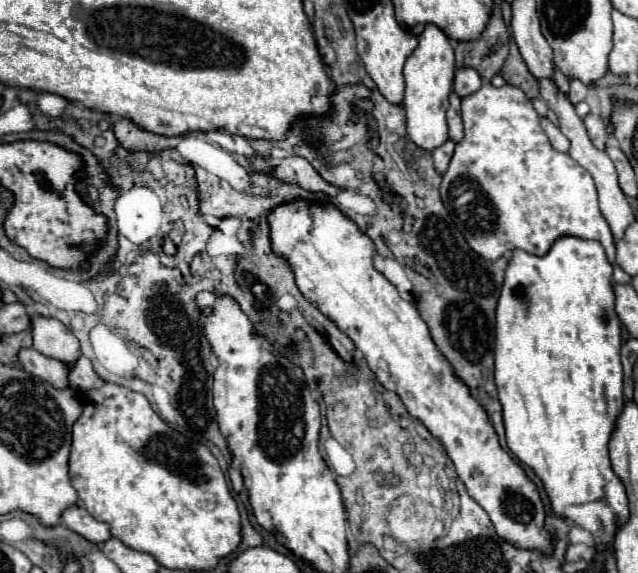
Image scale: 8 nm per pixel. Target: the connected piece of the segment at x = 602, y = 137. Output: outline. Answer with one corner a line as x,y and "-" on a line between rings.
589,113
589,115
583,119
583,123
585,123
585,127
587,127
587,133
589,133
593,145
595,145
597,149
605,149
605,143
607,143
607,129
605,129
603,119
601,119
599,115

